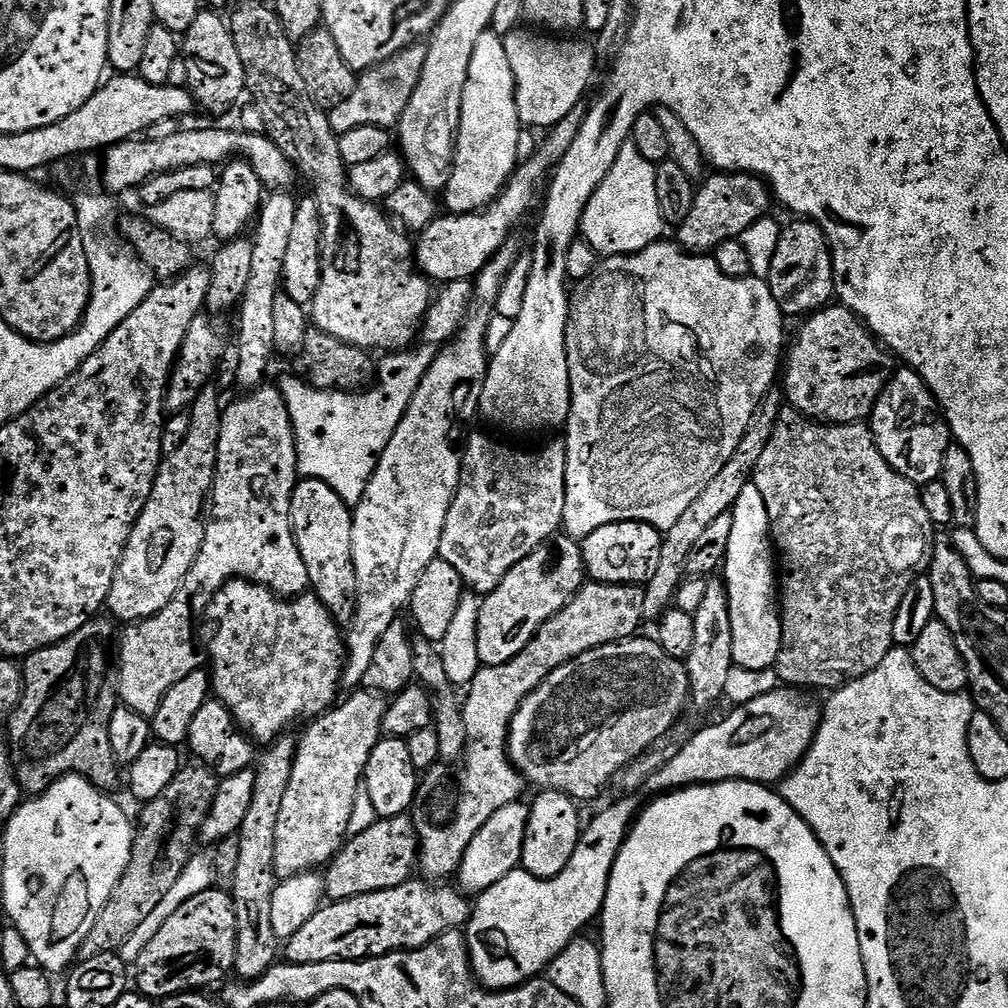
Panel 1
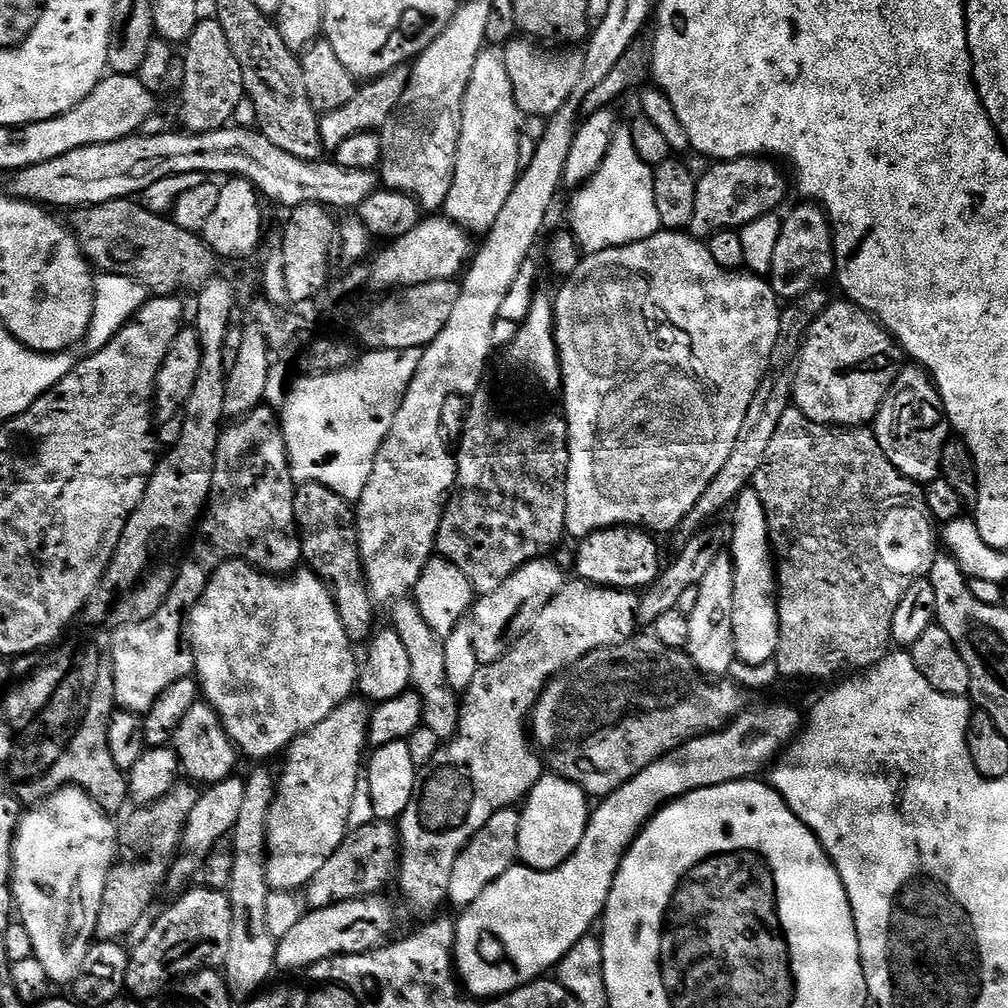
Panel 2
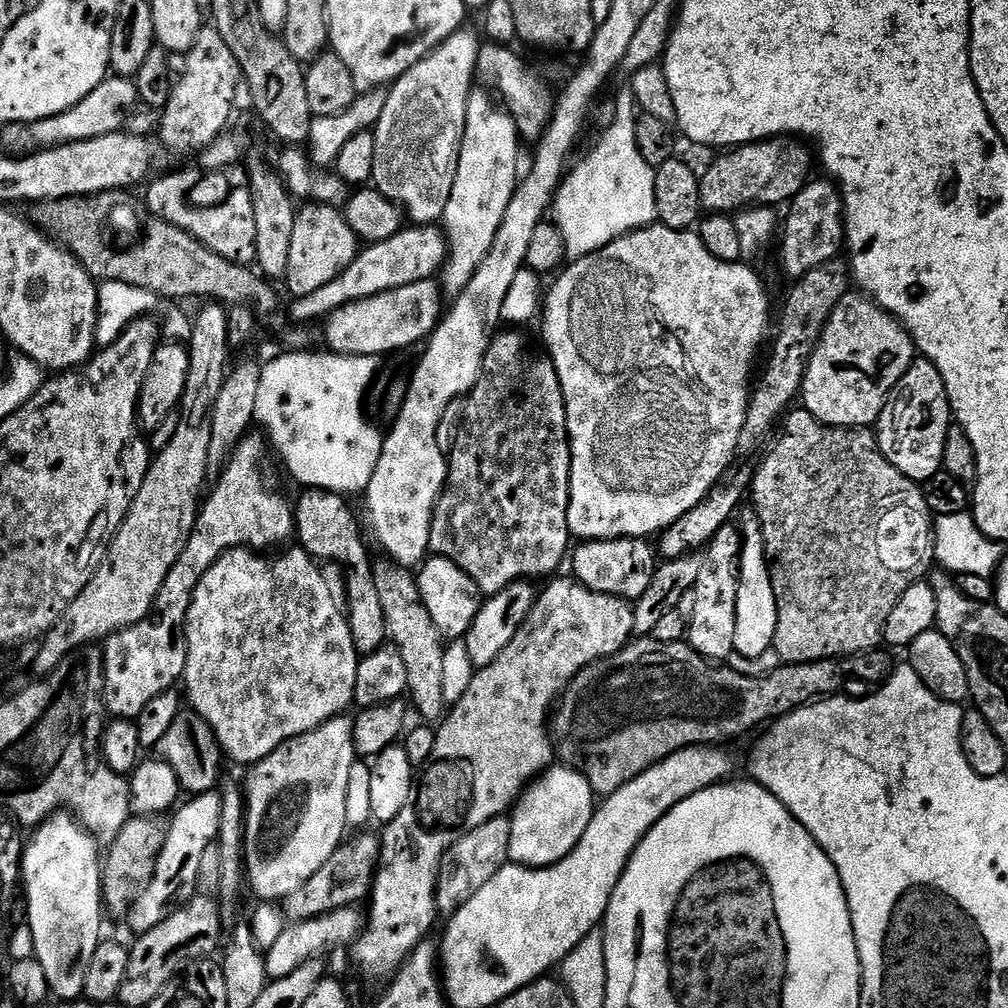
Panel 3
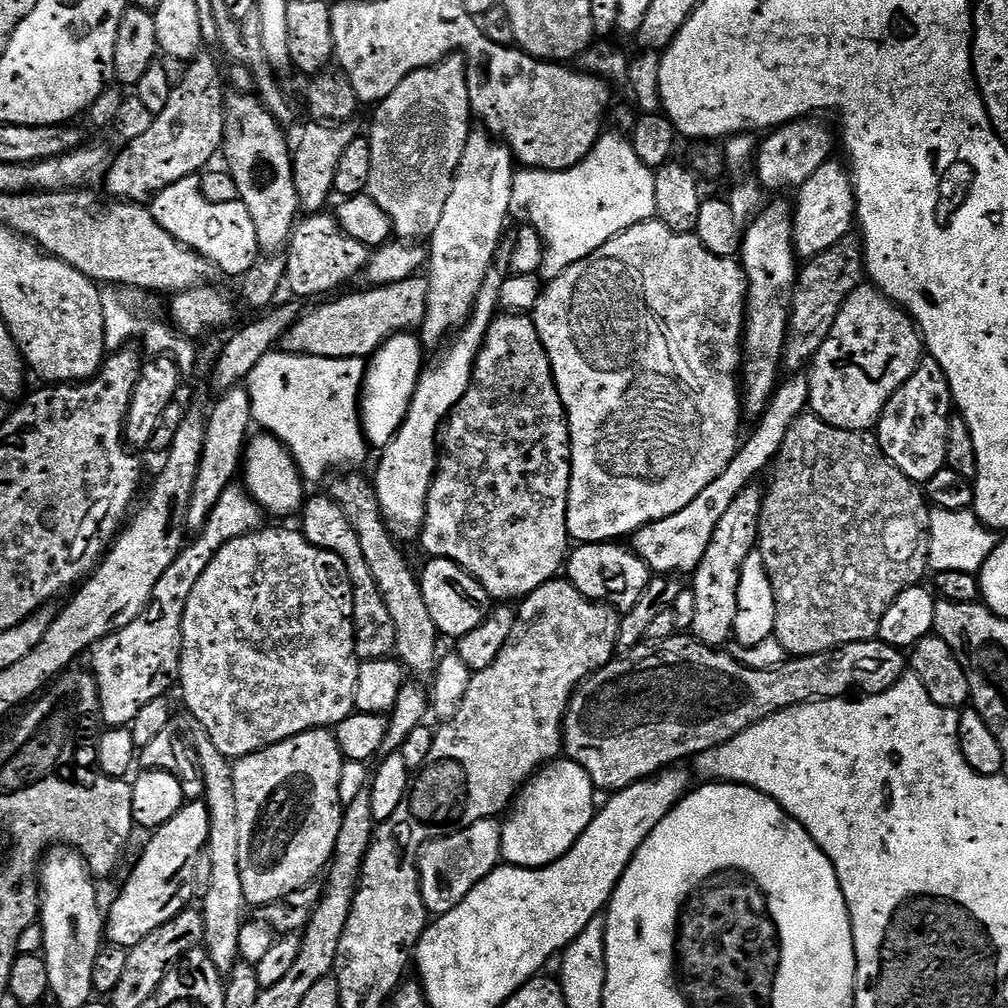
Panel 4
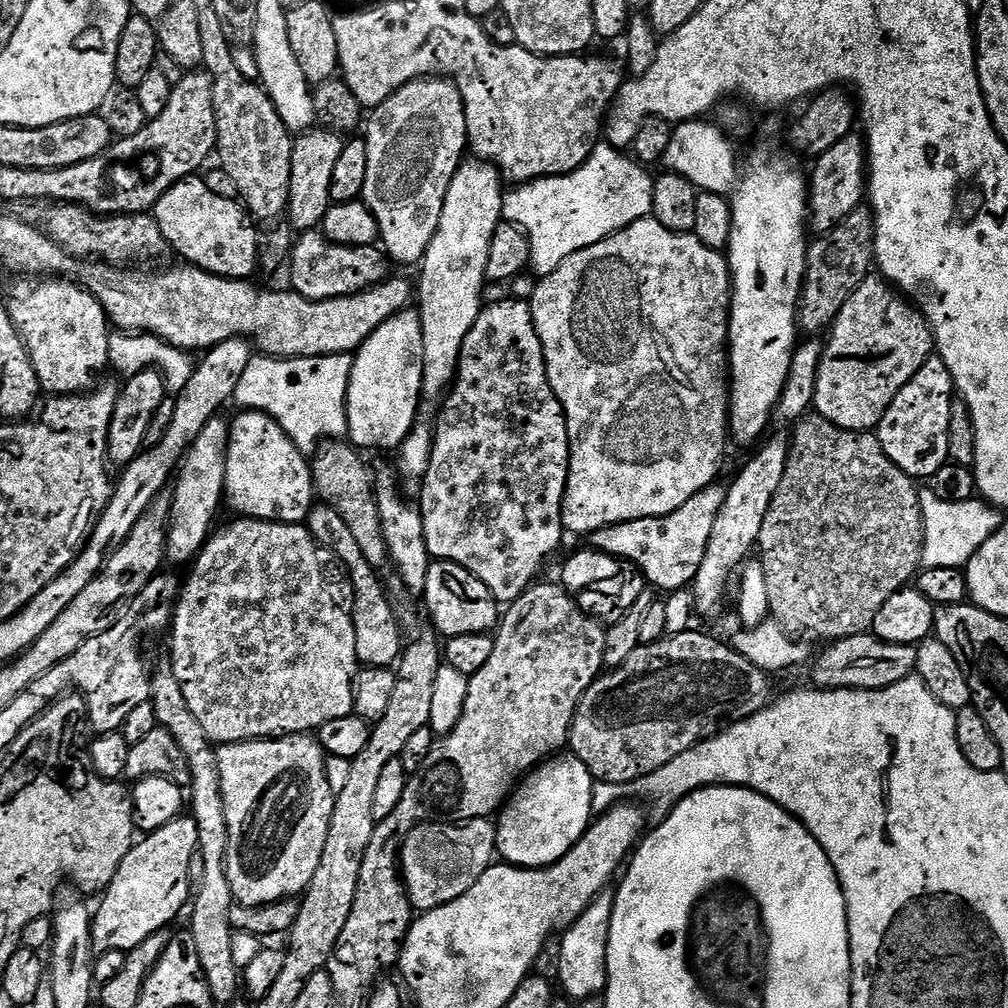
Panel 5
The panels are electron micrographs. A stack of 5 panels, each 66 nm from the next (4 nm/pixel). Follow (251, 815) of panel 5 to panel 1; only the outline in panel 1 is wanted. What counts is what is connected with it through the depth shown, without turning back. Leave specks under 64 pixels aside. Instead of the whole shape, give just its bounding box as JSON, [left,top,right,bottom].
[274,690,389,878]

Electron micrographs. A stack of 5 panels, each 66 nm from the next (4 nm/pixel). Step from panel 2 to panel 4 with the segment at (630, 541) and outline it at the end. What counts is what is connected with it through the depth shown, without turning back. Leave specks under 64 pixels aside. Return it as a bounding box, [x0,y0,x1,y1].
[566,542,654,610]

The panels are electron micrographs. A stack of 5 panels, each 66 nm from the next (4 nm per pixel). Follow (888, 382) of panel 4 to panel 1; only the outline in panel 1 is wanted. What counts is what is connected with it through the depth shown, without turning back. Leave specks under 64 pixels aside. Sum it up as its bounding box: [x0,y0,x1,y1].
[782,306,894,424]

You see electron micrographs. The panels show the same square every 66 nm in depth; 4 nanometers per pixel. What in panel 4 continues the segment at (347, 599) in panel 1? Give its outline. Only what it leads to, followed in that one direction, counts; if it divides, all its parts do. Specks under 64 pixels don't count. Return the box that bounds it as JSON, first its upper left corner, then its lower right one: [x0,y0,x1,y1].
[299,495,396,662]

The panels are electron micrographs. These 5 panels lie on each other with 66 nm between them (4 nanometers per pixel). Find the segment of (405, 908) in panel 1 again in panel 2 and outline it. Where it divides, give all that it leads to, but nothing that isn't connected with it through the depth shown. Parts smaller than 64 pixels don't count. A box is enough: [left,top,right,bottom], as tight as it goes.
[276,895,396,973]

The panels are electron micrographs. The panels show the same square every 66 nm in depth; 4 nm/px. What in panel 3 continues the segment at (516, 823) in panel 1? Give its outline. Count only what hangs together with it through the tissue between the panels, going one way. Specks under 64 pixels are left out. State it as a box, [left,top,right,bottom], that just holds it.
[436,815,511,914]

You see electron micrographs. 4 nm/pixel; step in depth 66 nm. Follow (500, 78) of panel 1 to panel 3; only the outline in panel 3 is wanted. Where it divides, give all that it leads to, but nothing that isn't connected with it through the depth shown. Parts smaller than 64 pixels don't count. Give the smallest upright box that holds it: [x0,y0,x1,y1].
[438,90,522,298]

